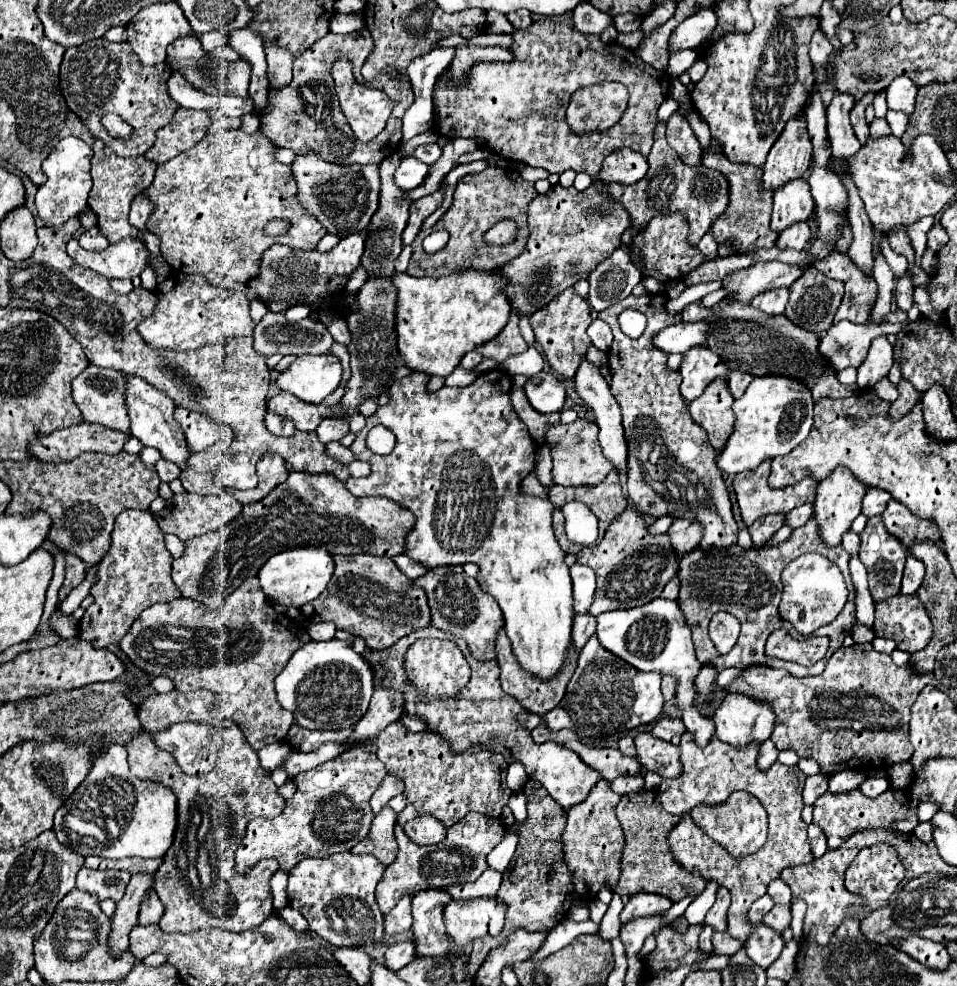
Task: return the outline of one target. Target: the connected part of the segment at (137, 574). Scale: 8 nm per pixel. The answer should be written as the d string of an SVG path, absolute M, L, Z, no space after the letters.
M129 509L116 518L111 549L97 565L97 583L91 589L95 603L79 621L81 639L89 641L95 649L119 643L129 633L133 621L143 609L153 603L167 603L181 597L177 585L171 579L173 557L163 543L163 531L159 531L149 511Z

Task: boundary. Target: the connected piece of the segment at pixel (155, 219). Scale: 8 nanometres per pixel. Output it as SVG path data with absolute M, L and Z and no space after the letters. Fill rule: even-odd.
M243 131L209 133L209 135L205 135L195 147L191 147L189 151L183 151L181 155L173 157L171 161L165 161L165 163L161 163L161 165L157 167L153 183L143 191L143 195L153 203L153 213L151 213L149 221L147 221L147 231L159 237L159 241L161 241L161 243L159 243L159 249L161 249L161 253L163 253L163 259L171 265L173 271L177 271L177 273L199 273L199 275L207 277L213 285L219 285L219 287L231 289L231 291L235 291L235 289L241 291L241 289L245 289L245 283L247 283L251 277L255 277L255 273L259 273L261 255L263 255L265 249L269 249L269 245L273 245L273 243L283 243L283 245L289 245L289 247L295 249L295 251L309 251L309 249L315 249L315 247L317 247L319 239L325 235L325 227L299 203L299 199L297 199L297 183L295 183L295 179L293 179L291 167L279 163L279 161L275 159L275 151L277 151L277 147L275 147L263 133L259 133L259 131L255 131L255 133L251 133L251 135L249 135L249 133L243 133ZM271 219L283 219L283 221L287 221L287 223L289 223L287 233L285 233L285 235L277 235L277 237L267 235L263 229L265 229L265 225L267 225Z

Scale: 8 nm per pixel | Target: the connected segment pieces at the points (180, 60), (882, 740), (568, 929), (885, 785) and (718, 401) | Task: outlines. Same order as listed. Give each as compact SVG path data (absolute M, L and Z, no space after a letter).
M183 37L169 45L169 61L179 65L179 73L185 77L189 85L193 85L197 91L209 93L209 95L239 95L247 97L247 87L251 79L251 63L245 59L239 61L225 61L225 59L211 59L209 53L201 49L201 43L197 37Z
M851 645L851 647L841 647L841 649L837 649L837 651L831 655L831 659L827 661L827 669L825 669L821 675L817 675L817 677L797 679L797 677L789 675L789 673L783 671L783 669L747 667L747 669L727 687L727 691L729 691L729 693L741 693L741 695L747 695L747 697L751 697L751 699L755 699L755 701L763 701L763 703L769 701L769 705L771 705L771 709L773 709L773 713L775 713L775 729L773 729L773 743L775 743L775 747L777 747L779 751L783 751L783 749L793 749L799 757L811 757L811 759L815 759L815 761L821 765L821 769L823 769L827 775L831 775L831 773L837 773L837 771L843 771L843 769L863 769L863 771L865 771L865 769L889 769L889 767L895 765L895 763L901 763L901 761L910 759L914 749L909 740L909 712L925 685L941 685L941 683L939 683L931 673L915 673L911 665L897 667L897 665L891 661L889 655L877 653L877 651L871 649L871 647Z
M563 919L563 923L557 923L551 929L551 933L549 933L543 949L539 949L539 953L535 953L535 957L531 957L531 959L543 959L543 957L559 951L561 947L565 947L575 935L581 935L581 933L597 933L598 929L599 925L595 925L593 921L575 923L571 919Z
M867 777L860 785L860 791L866 797L879 797L889 789L889 781L885 777Z
M713 381L705 387L705 391L689 403L691 417L707 431L709 443L719 451L719 445L727 441L731 429L735 425L735 415L731 413L733 397L727 389L727 381Z

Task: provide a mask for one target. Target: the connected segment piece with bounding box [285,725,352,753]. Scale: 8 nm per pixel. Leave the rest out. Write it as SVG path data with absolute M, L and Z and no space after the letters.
M293 725L291 731L287 733L287 743L303 753L309 753L309 751L315 751L319 745L327 743L327 741L343 741L348 739L351 735L350 729L339 730L315 730L309 731L309 729L303 729L299 725Z

